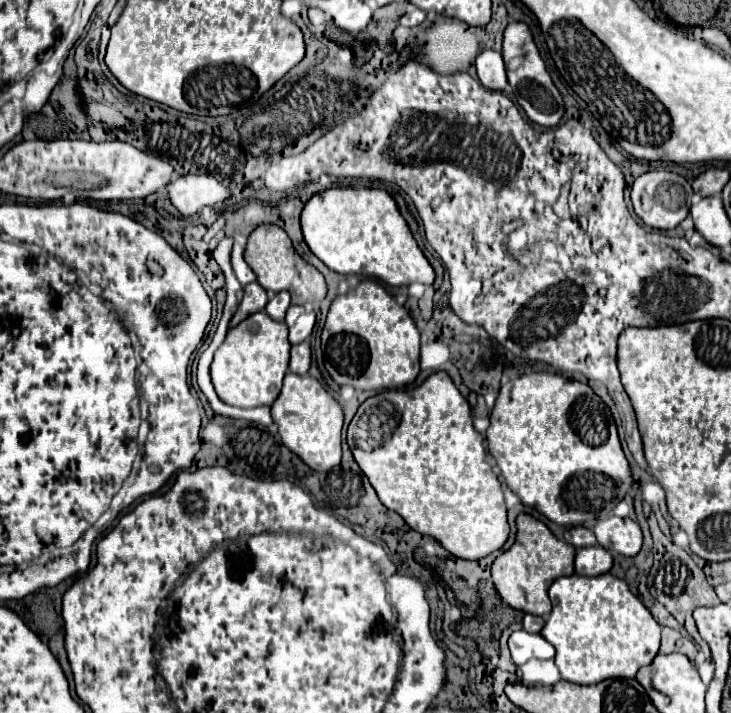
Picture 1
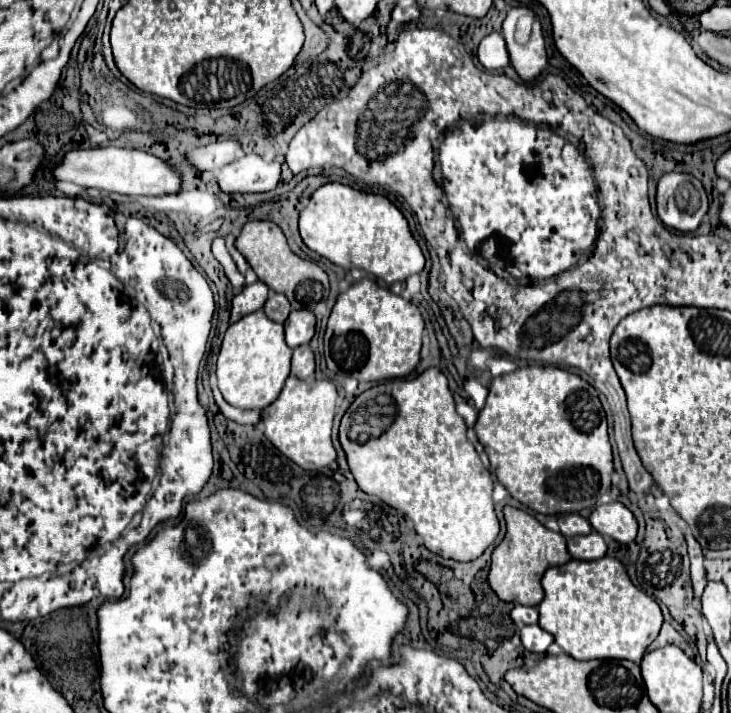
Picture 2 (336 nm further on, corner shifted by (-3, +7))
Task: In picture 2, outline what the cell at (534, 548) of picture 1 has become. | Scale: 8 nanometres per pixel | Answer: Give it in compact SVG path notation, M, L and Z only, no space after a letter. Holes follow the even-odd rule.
M505 507L503 515L507 521L507 533L491 555L493 563L489 571L489 585L503 601L519 603L519 605L539 605L543 599L543 589L541 589L543 573L549 567L563 565L571 559L571 555L567 553L565 537L561 533L555 533L543 527L527 511Z

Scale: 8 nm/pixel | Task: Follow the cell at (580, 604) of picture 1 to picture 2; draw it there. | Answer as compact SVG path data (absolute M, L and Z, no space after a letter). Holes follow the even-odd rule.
M615 557L575 561L545 571L541 585L545 597L539 603L539 627L555 637L555 643L573 659L629 659L639 663L663 625L659 605L637 589L623 563Z

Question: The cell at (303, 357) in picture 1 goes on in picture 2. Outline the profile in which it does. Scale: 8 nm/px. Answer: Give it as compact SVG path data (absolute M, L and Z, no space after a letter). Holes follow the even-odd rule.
M297 347L293 349L293 359L291 359L291 375L299 379L309 379L315 371L315 359L309 347Z

